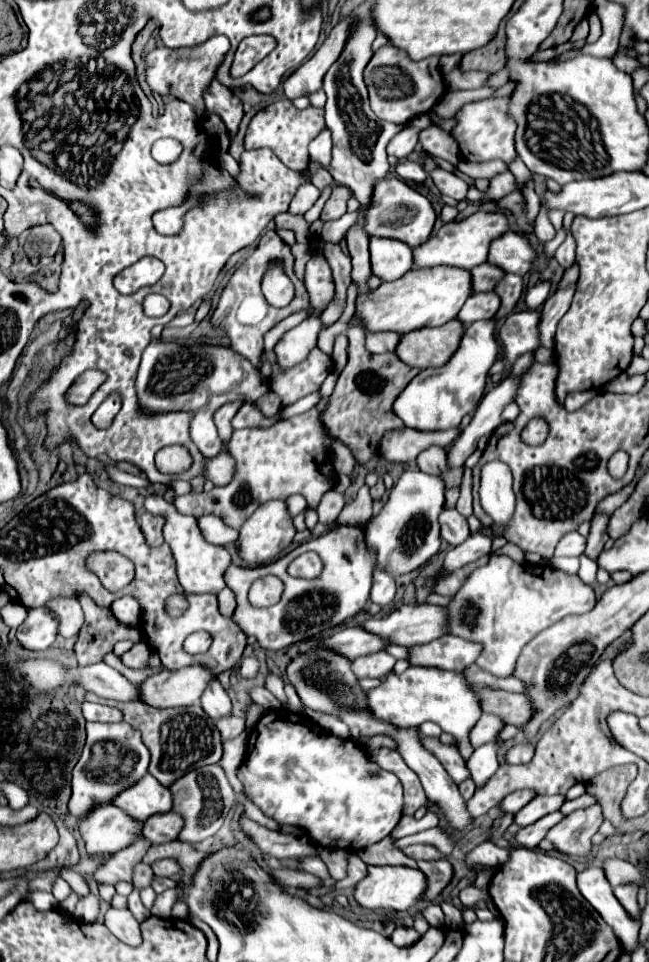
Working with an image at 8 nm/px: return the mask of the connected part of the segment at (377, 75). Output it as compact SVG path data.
M383 45L377 49L363 71L365 85L369 89L369 101L375 115L383 121L405 123L411 117L431 111L431 107L445 93L443 73L439 71L439 57L427 57L421 61L411 61L407 53L395 49L393 45Z

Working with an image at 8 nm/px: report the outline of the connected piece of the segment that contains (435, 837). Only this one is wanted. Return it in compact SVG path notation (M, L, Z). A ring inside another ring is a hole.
M429 829L429 831L423 831L423 833L417 833L417 835L411 835L411 837L403 837L403 839L397 839L393 845L395 847L399 847L399 849L403 849L403 847L407 847L407 845L411 845L411 843L427 843L427 845L433 845L433 847L437 847L441 853L443 853L443 857L447 857L449 853L451 853L451 849L453 849L453 839L451 839L451 835L449 833L445 833L445 831L441 831L441 829Z

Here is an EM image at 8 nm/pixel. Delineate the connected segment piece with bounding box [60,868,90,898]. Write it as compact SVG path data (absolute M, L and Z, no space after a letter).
M60 868L60 877L68 882L72 890L82 898L90 893L87 881L79 873L73 872L67 868Z

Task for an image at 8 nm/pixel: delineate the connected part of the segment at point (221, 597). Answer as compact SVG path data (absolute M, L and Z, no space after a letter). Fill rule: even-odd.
M225 587L218 595L219 611L225 617L231 615L231 611L235 611L235 594L231 589Z

